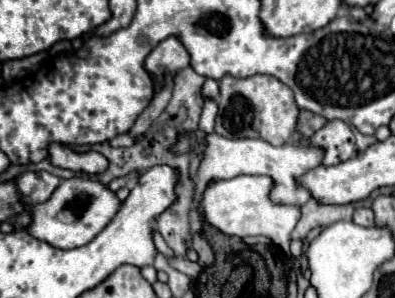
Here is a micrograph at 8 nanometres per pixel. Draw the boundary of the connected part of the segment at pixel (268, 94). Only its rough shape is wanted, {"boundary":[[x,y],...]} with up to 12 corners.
{"boundary":[[271,75],[219,81],[215,133],[289,141],[299,107]]}

